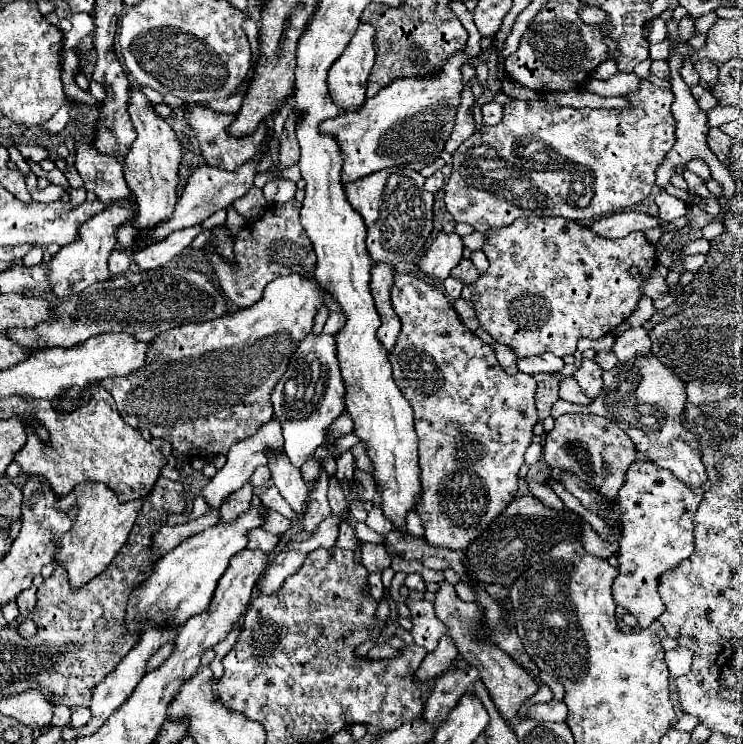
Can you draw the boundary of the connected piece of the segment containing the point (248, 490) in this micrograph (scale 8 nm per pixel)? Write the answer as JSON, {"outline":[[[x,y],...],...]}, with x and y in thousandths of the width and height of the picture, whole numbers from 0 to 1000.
{"outline":[[[331,649],[323,660],[312,663],[296,681],[296,703],[310,703],[318,700],[331,684],[336,684],[336,671],[339,671],[339,652]]]}

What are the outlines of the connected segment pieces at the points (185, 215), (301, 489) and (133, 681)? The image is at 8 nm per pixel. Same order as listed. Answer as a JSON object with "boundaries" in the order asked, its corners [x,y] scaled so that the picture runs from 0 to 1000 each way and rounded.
{"boundaries":[[[[361,192],[353,195],[353,203],[350,203],[345,211],[339,211],[336,216],[331,216],[331,222],[323,222],[323,224],[320,224],[318,230],[312,230],[312,233],[301,233],[299,227],[288,227],[288,224],[280,224],[280,222],[266,224],[266,227],[253,238],[253,246],[250,246],[250,251],[248,251],[248,259],[242,262],[242,267],[240,267],[240,273],[237,273],[234,289],[231,289],[226,297],[215,300],[210,308],[199,310],[197,319],[202,319],[202,324],[218,324],[218,321],[223,321],[231,310],[240,310],[240,308],[248,308],[248,305],[258,305],[258,302],[264,302],[264,300],[272,300],[272,297],[277,297],[283,289],[288,289],[293,281],[310,278],[315,267],[331,262],[331,259],[339,254],[342,238],[345,238],[345,224],[347,224],[347,219],[350,219],[350,214],[353,214],[353,208],[355,208],[358,200],[361,200]]],[[[361,603],[363,614],[363,633],[366,633],[366,647],[377,657],[380,668],[390,676],[390,681],[398,690],[406,690],[412,681],[412,668],[415,668],[415,652],[406,644],[404,630],[398,630],[390,617],[385,614],[382,606],[366,606]]],[[[199,845],[199,848],[194,848],[188,862],[183,864],[183,870],[162,888],[162,894],[153,899],[153,905],[148,905],[140,915],[135,915],[127,923],[127,937],[124,937],[124,948],[121,948],[124,961],[132,966],[145,966],[175,937],[180,923],[188,918],[188,913],[197,905],[197,888],[207,880],[207,875],[213,870],[218,870],[221,864],[231,864],[234,856],[237,856],[237,845]]]]}

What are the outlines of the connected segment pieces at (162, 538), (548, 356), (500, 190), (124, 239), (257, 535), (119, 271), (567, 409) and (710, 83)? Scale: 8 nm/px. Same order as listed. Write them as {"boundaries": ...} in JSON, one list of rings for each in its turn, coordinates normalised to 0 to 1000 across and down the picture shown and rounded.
{"boundaries":[[[[283,687],[283,690],[272,692],[269,698],[261,698],[250,706],[234,706],[234,708],[221,706],[205,722],[205,743],[207,746],[223,746],[226,741],[231,741],[237,733],[250,727],[253,722],[258,722],[258,719],[264,719],[264,716],[269,716],[277,708],[285,708],[291,703],[293,703],[293,687]]],[[[729,474],[719,480],[703,480],[694,491],[704,501],[751,501],[759,495],[760,488],[756,481],[743,474]]],[[[864,109],[861,120],[869,120],[869,130],[853,128],[851,133],[851,144],[848,147],[770,147],[770,144],[751,144],[751,141],[740,141],[735,136],[697,136],[689,133],[678,141],[678,157],[670,168],[654,173],[649,171],[649,176],[638,179],[633,187],[627,187],[616,203],[608,208],[611,219],[608,219],[608,235],[598,251],[598,273],[600,281],[608,286],[611,297],[619,300],[630,300],[635,302],[641,310],[657,310],[657,308],[676,308],[681,302],[689,302],[694,294],[700,292],[759,292],[759,294],[770,294],[770,297],[783,297],[783,294],[799,294],[799,292],[813,292],[813,289],[824,289],[829,284],[837,284],[840,278],[848,278],[853,273],[861,273],[864,267],[869,267],[883,246],[883,224],[891,219],[894,208],[907,198],[910,192],[910,179],[907,179],[907,157],[904,157],[904,138],[907,138],[907,128],[904,122],[888,120],[875,109]]],[[[167,300],[164,308],[159,308],[159,327],[164,329],[164,335],[175,335],[180,329],[180,319],[186,319],[188,313],[180,310],[178,300]]],[[[350,708],[347,711],[336,711],[336,719],[331,719],[331,722],[334,722],[334,735],[336,738],[353,738],[353,741],[363,743],[374,733],[374,722],[363,719],[361,714],[355,714]]],[[[153,335],[148,343],[148,367],[151,370],[167,370],[172,356],[175,356],[172,343],[164,335]]],[[[751,536],[746,544],[743,544],[743,560],[748,563],[751,558],[759,558],[759,555],[770,555],[770,552],[778,552],[781,547],[778,544],[773,544],[773,542],[764,542],[764,539],[759,539],[759,536]]],[[[939,85],[937,95],[942,101],[942,114],[956,122],[956,117],[961,117],[966,109],[966,90],[961,85]]]]}

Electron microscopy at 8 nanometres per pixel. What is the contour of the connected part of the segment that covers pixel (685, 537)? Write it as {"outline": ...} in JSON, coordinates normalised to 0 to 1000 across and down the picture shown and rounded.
{"outline":[[[923,566],[923,574],[945,587],[942,606],[953,633],[953,647],[948,655],[926,657],[902,633],[875,620],[856,620],[843,633],[843,647],[832,660],[840,706],[832,746],[834,762],[832,776],[824,786],[824,802],[829,813],[840,816],[848,827],[859,832],[859,840],[864,845],[872,845],[878,835],[894,824],[894,810],[886,800],[886,776],[934,743],[934,690],[939,687],[950,657],[969,647],[964,622],[969,620],[972,603],[961,606],[956,601],[956,582],[945,571]]]}

